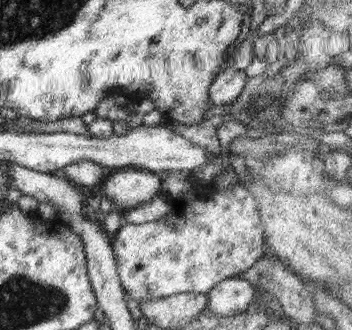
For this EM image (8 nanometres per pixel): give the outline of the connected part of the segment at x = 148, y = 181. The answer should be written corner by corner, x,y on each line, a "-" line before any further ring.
125,168
113,171
104,182
104,195
115,202
122,211
134,208
136,205
153,201
159,197
162,175
147,170

